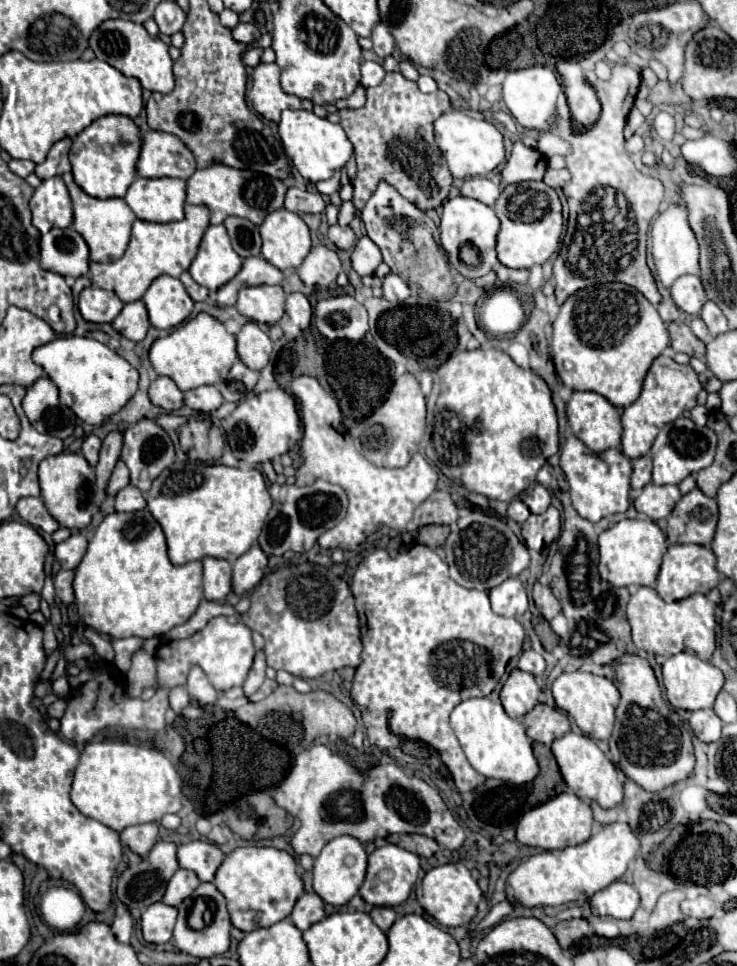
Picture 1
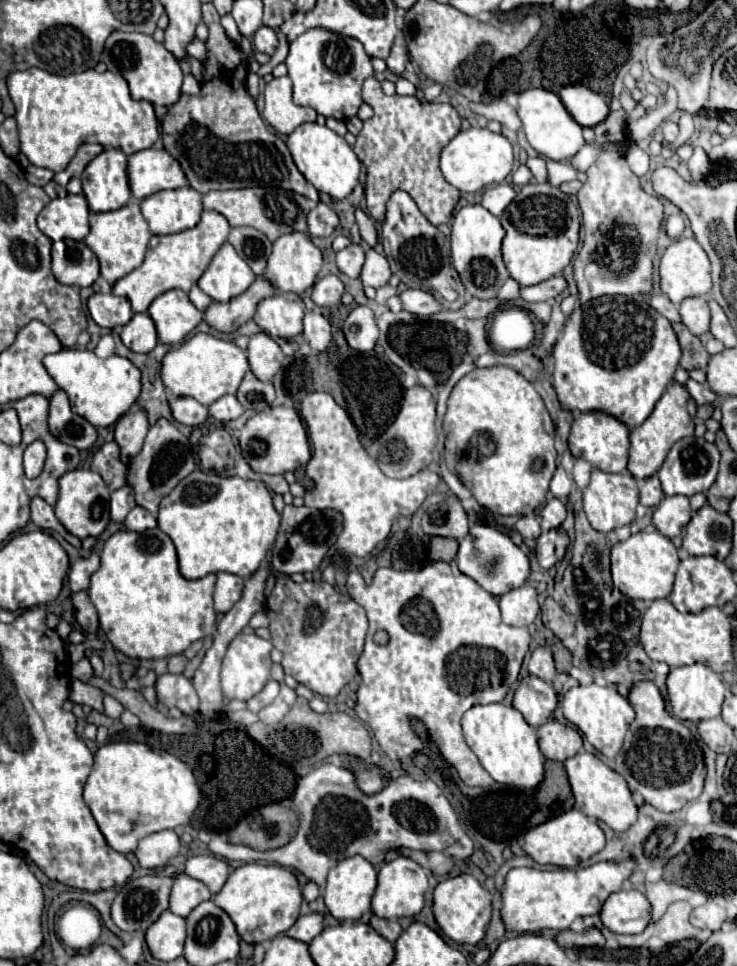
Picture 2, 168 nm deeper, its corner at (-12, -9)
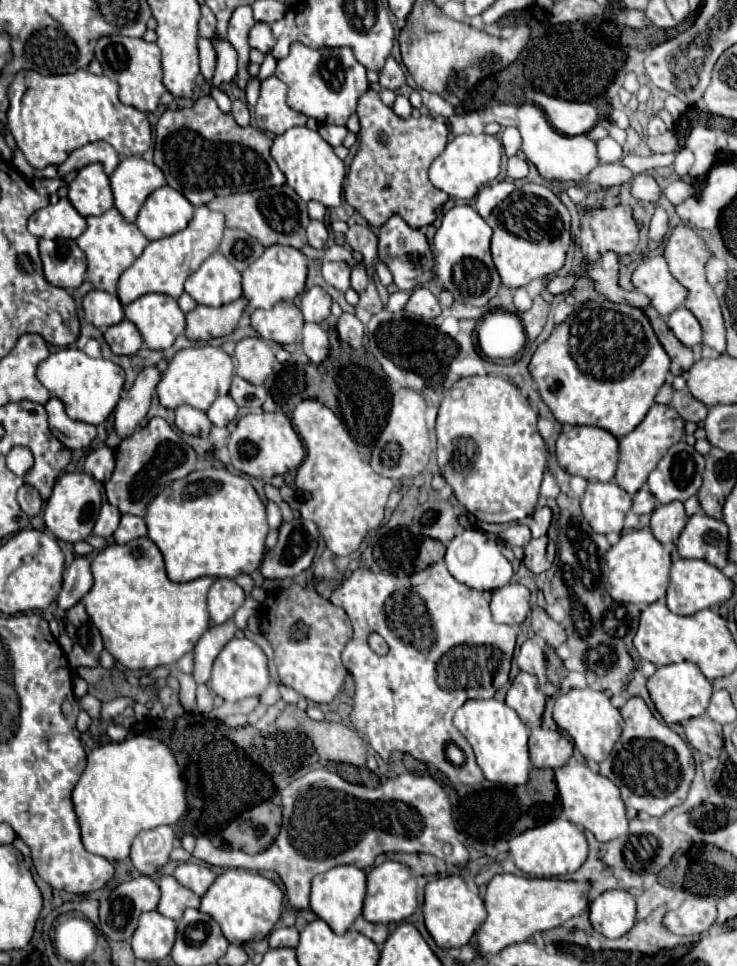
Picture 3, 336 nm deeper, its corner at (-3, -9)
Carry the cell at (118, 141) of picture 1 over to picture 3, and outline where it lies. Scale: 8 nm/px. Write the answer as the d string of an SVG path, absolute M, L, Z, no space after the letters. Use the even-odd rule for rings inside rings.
M95 162L81 168L75 180L69 184L67 198L81 216L99 216L113 208L113 192L109 176L103 170L103 164Z

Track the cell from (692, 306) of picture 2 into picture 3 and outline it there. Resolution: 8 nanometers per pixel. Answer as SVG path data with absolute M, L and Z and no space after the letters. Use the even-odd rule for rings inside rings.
M685 306L677 308L675 312L671 312L669 320L667 320L669 328L673 330L673 334L685 344L685 346L695 346L701 342L701 326L699 320L693 316L691 310L687 310Z

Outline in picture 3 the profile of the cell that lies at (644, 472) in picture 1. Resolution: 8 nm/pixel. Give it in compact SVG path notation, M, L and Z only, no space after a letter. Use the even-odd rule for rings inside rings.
M647 486L639 488L633 494L633 508L635 514L651 514L655 510L655 496L651 494L651 490L647 490Z

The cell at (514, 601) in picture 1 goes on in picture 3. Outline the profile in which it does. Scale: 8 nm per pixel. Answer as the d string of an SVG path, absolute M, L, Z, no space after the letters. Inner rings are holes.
M507 584L503 588L493 590L491 614L493 614L495 622L521 624L527 618L529 612L531 612L529 590L525 586Z

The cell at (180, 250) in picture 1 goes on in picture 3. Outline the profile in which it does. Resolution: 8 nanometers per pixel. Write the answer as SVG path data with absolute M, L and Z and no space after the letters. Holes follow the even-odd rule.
M197 206L195 216L185 230L167 238L151 240L143 250L143 254L119 276L117 296L121 304L127 306L139 296L149 292L161 292L179 298L183 294L183 284L189 278L189 274L193 274L203 264L205 258L217 252L219 242L223 238L223 228L225 228L225 218L221 212L213 212L207 206Z

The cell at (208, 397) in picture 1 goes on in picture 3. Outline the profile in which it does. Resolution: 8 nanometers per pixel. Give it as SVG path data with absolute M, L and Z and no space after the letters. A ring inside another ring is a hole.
M219 396L207 410L207 416L215 426L227 426L237 416L237 406L231 396Z

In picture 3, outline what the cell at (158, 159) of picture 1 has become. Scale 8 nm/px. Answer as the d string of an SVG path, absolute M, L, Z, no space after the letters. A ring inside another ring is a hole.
M129 156L119 162L115 172L111 174L111 188L115 196L115 208L129 220L135 222L139 208L145 198L165 186L167 180L159 166L147 162L139 156Z

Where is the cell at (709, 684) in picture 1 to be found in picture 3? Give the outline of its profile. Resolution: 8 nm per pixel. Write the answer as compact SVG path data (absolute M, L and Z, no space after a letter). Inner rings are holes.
M679 662L679 664L667 664L657 668L657 672L647 680L647 688L657 712L667 724L703 716L707 712L713 694L711 682L703 676L703 672L693 662Z

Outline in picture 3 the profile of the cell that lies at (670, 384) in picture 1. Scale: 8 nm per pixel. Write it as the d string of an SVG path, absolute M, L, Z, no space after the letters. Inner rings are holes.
M653 404L651 410L647 412L647 416L643 418L643 422L633 432L619 438L621 456L619 456L615 482L619 486L623 486L623 490L627 490L629 494L635 494L647 482L647 476L651 474L651 470L655 470L659 458L675 442L679 442L683 438L683 434L685 434L685 422L677 414L677 410L673 406L667 406L667 404Z

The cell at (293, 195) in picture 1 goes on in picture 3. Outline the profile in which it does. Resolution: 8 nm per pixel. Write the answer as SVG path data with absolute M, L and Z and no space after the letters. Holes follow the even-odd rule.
M311 220L307 226L307 240L313 248L323 248L327 242L327 228L321 220Z

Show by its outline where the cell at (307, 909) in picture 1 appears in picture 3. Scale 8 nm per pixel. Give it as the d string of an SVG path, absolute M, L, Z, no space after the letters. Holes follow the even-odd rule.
M295 926L291 928L277 928L271 932L269 936L269 946L271 948L281 948L281 946L289 946L289 948L295 948L299 944L299 930Z

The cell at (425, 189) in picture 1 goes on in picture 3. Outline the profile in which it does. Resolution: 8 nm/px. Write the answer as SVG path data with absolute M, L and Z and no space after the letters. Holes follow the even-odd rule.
M367 88L359 96L357 114L361 122L357 134L359 150L349 166L345 200L375 228L383 226L393 212L401 214L413 228L433 224L437 210L445 202L445 194L431 184L429 166L447 144L447 124L427 114L419 118L401 118L391 106L381 102L373 88ZM381 134L387 136L387 142L381 142Z

